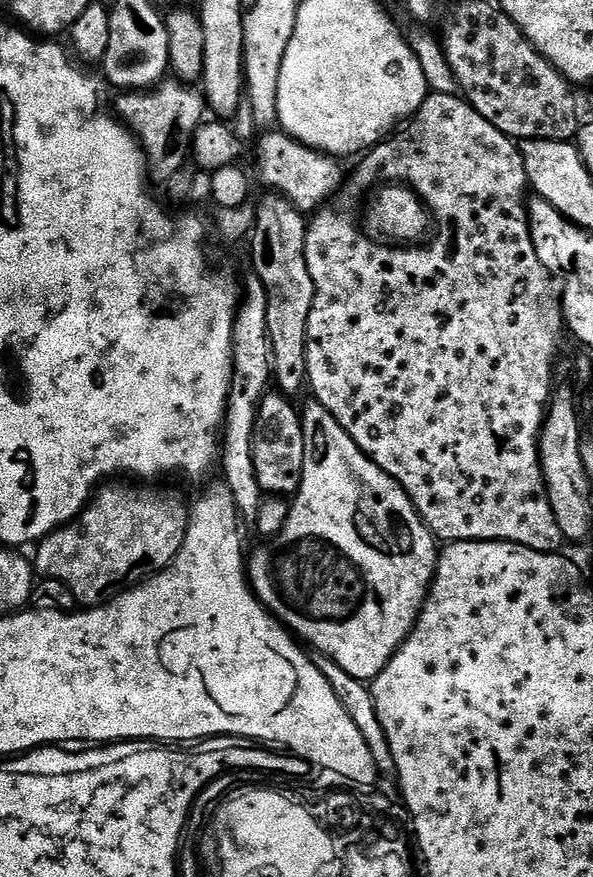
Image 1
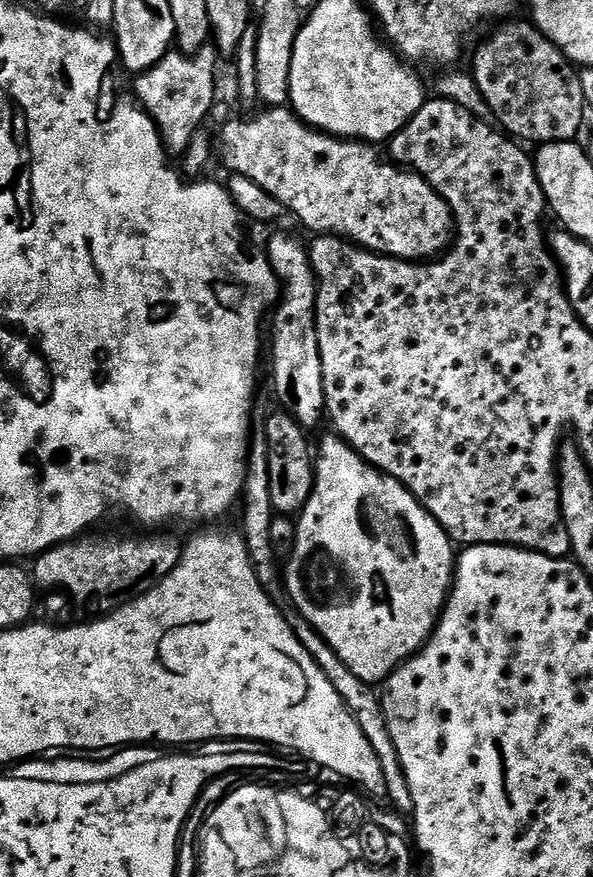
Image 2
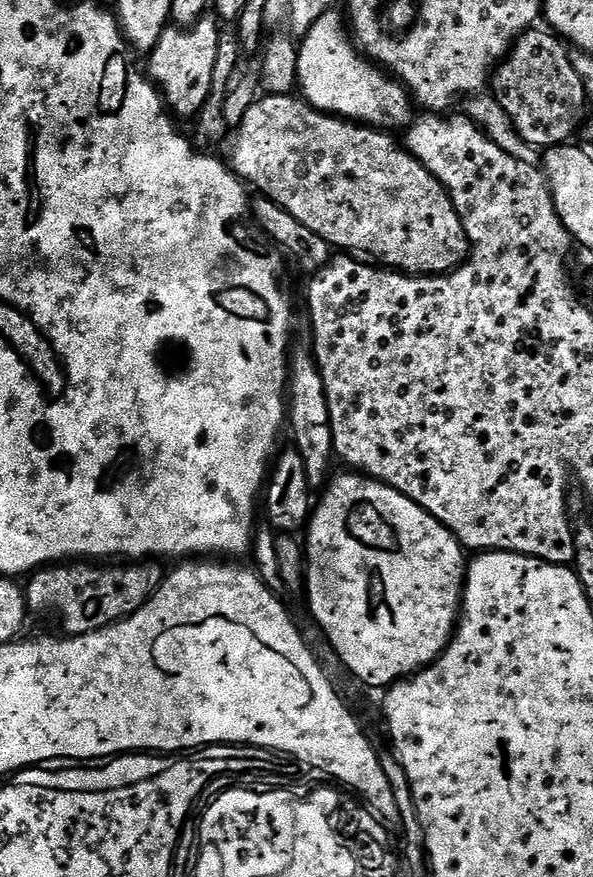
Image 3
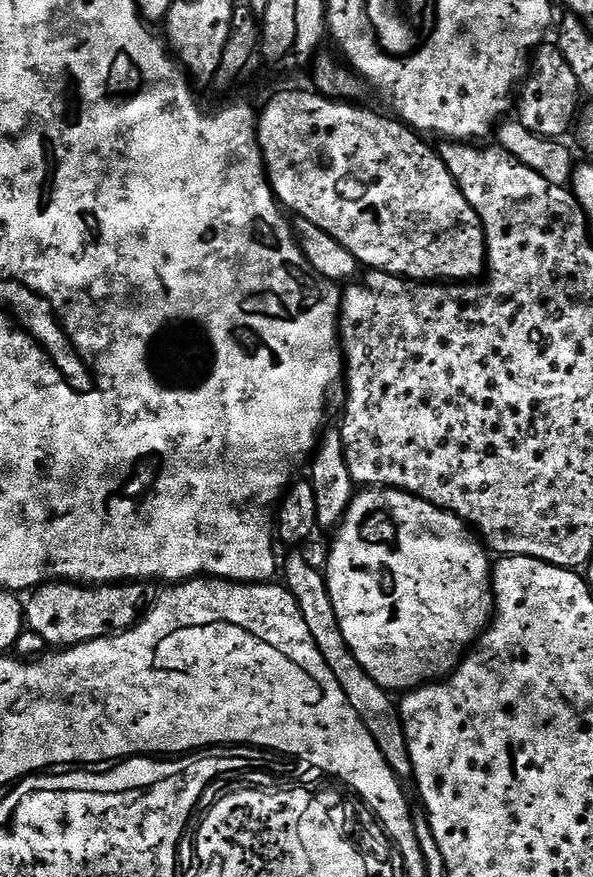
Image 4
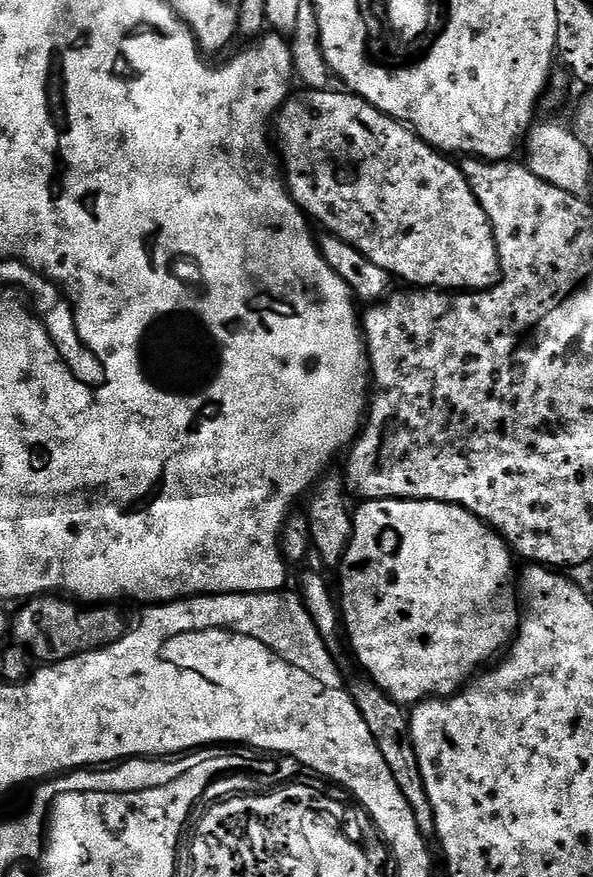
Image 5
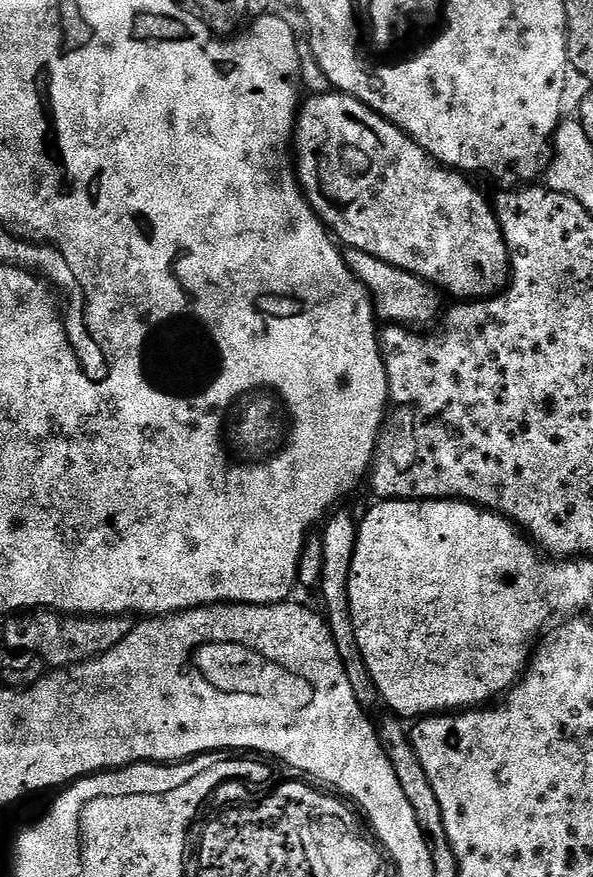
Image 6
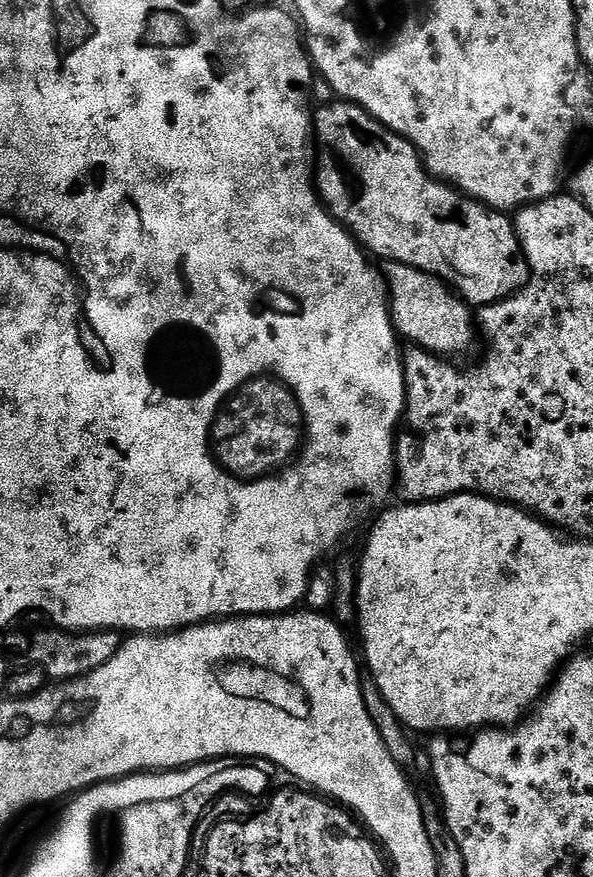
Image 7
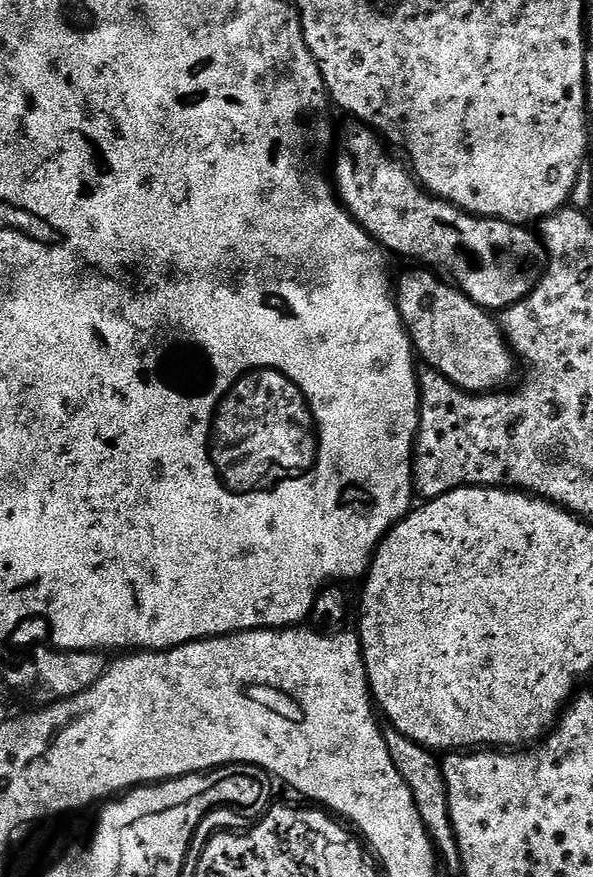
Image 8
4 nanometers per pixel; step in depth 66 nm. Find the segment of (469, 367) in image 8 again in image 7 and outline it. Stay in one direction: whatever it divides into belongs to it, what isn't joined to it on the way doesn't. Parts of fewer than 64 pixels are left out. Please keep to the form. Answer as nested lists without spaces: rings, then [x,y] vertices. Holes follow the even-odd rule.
[[[397,260],[383,261],[382,267],[382,284],[386,289],[392,326],[397,337],[405,341],[408,339],[409,345],[424,348],[441,358],[456,358],[452,356],[460,356],[471,350],[472,343],[478,340],[473,309],[444,281]]]

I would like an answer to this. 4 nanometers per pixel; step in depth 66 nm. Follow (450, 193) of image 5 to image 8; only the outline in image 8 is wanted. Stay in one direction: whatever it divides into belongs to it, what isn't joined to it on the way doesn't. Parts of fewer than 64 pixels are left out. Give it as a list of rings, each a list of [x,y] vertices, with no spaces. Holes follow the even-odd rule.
[[[348,122],[345,126],[336,144],[334,187],[340,203],[351,212],[354,219],[393,257],[409,256],[412,260],[421,260],[424,263],[421,265],[461,288],[479,308],[503,310],[525,300],[532,293],[542,272],[542,245],[539,239],[533,233],[531,236],[527,227],[475,216],[450,202],[439,200],[437,196],[431,196],[420,186],[411,171],[403,163],[400,165],[391,154],[385,141],[367,124]]]

